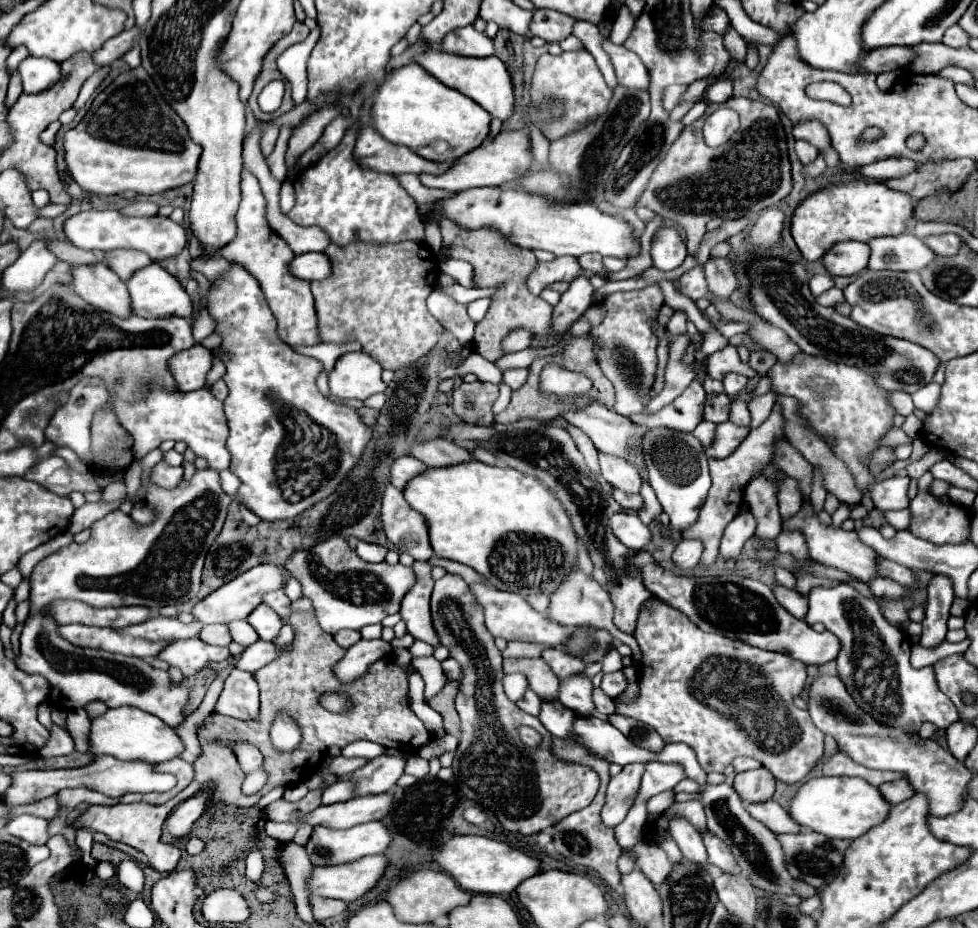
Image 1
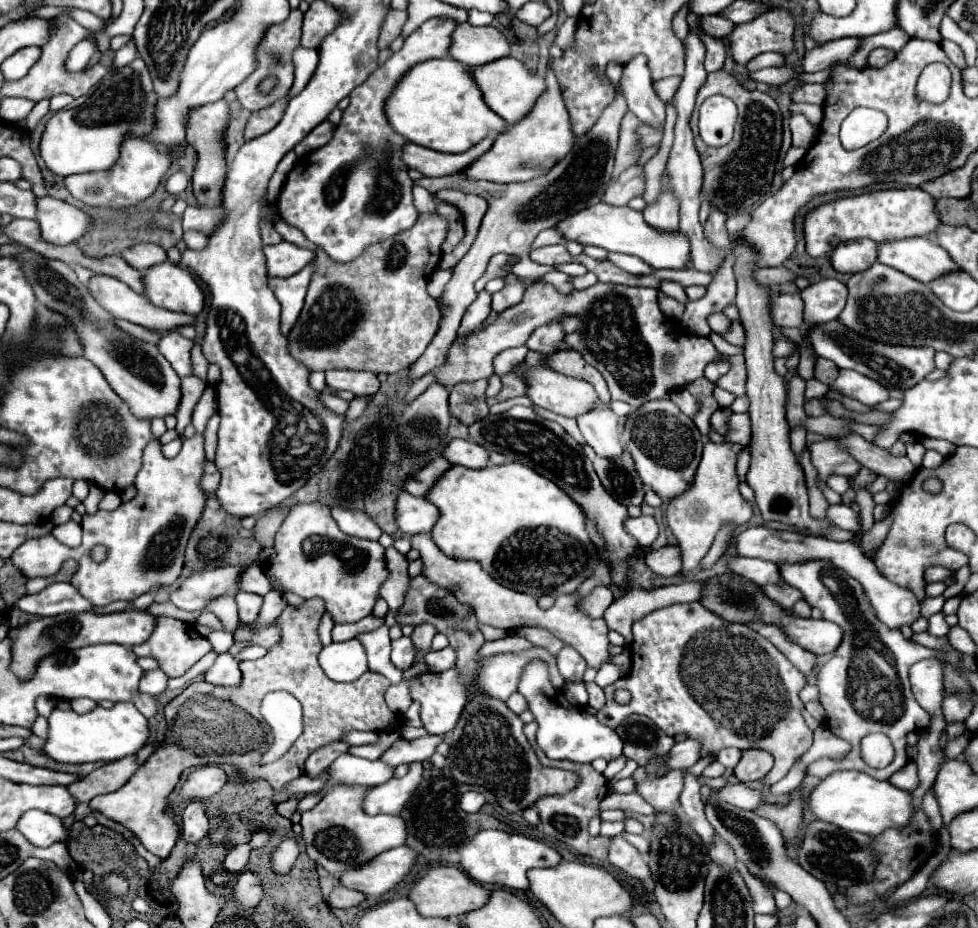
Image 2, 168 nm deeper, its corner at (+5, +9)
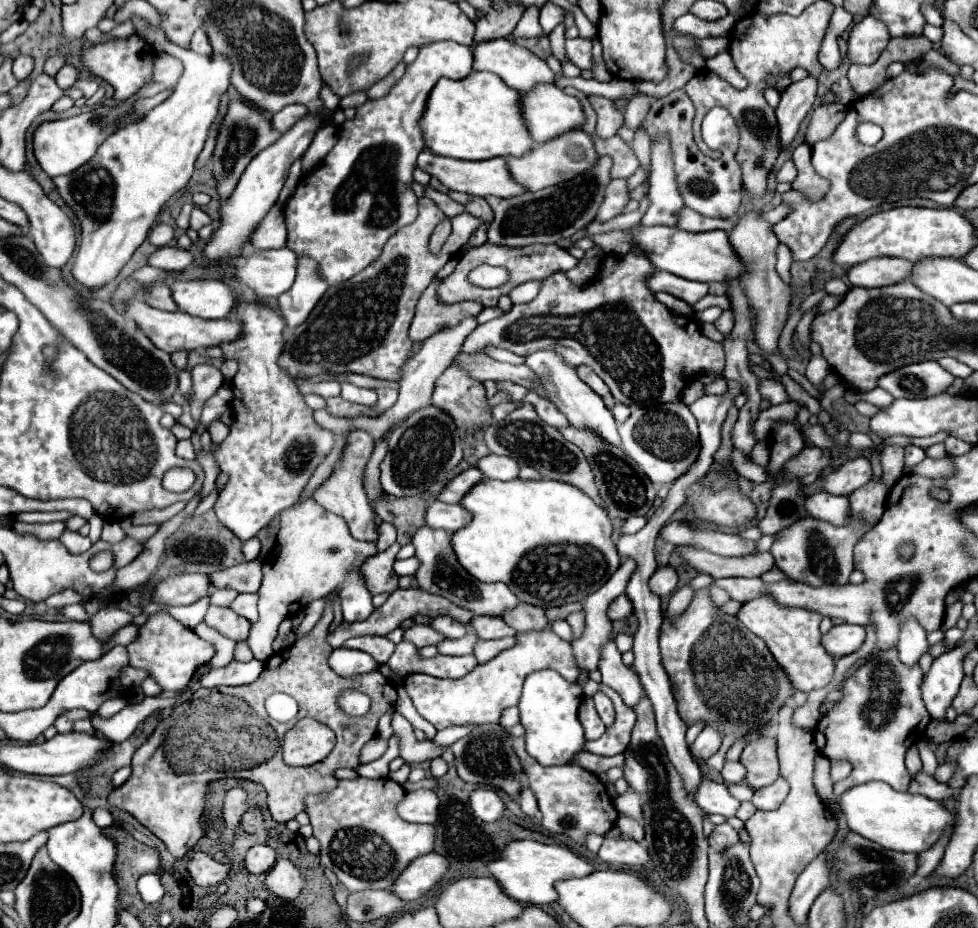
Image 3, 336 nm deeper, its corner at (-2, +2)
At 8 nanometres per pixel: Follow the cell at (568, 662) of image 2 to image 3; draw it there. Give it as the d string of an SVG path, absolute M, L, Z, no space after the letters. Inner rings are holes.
M624 560L620 568L614 572L614 576L610 576L610 580L600 590L596 590L584 600L582 606L586 612L586 630L580 640L572 640L574 662L580 672L596 670L600 646L608 640L612 632L612 622L606 616L606 608L616 596L624 594L628 576L632 574L634 566L636 564L632 564L632 560Z

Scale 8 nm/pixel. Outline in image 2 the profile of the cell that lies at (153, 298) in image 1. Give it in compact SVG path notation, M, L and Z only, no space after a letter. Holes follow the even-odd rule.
M171 261L153 265L145 271L145 297L153 305L199 315L205 307L205 295L189 269L183 269Z

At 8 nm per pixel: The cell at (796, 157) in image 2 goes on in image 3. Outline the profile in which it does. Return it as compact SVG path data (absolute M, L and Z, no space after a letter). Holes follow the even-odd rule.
M788 160L782 168L780 168L780 172L778 172L778 182L794 182L796 180L796 176L798 176L798 170L796 170L796 166L794 166L794 162L792 160Z

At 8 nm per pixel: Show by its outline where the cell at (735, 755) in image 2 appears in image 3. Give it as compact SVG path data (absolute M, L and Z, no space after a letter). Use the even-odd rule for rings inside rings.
M726 762L722 768L722 778L726 784L742 782L744 780L744 766L740 762Z

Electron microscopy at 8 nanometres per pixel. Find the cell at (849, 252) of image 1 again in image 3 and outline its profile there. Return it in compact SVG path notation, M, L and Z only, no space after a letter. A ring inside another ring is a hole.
M878 256L872 260L866 260L862 264L854 264L848 268L846 276L852 286L870 286L880 288L894 284L898 280L904 280L910 276L912 262L904 258L890 258L890 256Z

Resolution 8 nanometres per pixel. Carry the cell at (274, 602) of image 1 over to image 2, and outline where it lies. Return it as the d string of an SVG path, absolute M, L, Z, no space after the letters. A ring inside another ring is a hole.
M255 561L253 565L247 565L239 577L239 591L249 591L249 593L257 593L257 595L267 595L271 591L269 581L259 565L259 561Z

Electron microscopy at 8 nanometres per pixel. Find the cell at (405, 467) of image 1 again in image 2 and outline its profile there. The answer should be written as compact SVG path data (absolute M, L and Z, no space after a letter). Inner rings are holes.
M445 457L433 459L427 467L423 467L419 473L415 473L413 477L409 477L405 481L405 491L415 497L427 497L429 489L435 485L435 481L451 467L453 467L453 463L447 461Z

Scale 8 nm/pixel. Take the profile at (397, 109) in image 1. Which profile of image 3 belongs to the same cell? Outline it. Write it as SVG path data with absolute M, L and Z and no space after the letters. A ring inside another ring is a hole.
M472 72L462 80L440 78L428 96L418 124L430 152L458 160L522 156L534 146L520 116L520 92L508 88L490 72Z

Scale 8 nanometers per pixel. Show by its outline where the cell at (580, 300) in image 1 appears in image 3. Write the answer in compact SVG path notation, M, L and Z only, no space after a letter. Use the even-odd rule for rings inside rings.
M540 350L536 354L530 354L526 358L526 364L536 372L536 376L540 378L540 382L544 384L544 388L548 392L548 398L558 406L558 410L570 420L570 424L574 428L594 432L604 442L620 446L618 424L616 424L612 412L606 408L604 400L576 376L576 370L572 366L568 366L560 354L556 354L554 350Z

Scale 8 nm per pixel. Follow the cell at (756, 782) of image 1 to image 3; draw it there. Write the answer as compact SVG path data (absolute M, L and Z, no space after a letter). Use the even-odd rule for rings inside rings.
M758 738L750 740L740 756L740 762L746 766L746 782L750 788L764 788L766 782L772 784L780 776L778 756L776 756L776 738Z

